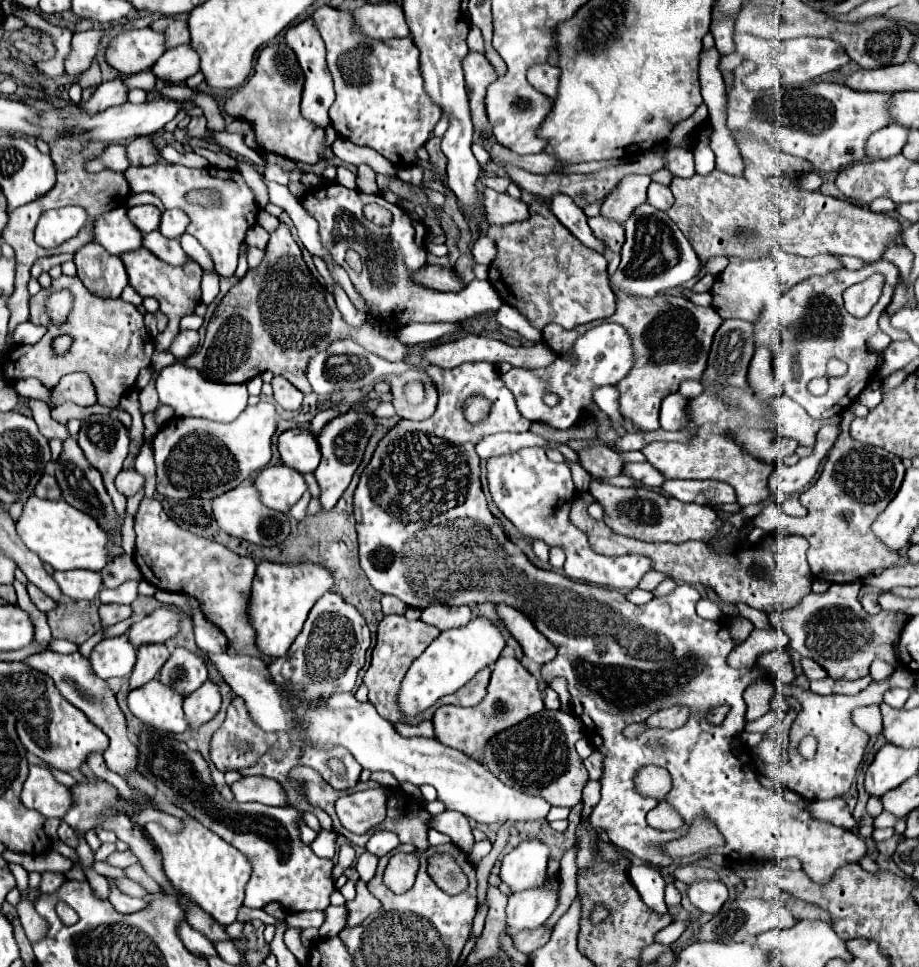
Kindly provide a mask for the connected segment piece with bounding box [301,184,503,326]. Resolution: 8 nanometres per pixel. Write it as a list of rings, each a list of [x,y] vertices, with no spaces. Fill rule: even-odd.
[[[329,184],[319,190],[311,190],[303,196],[303,206],[315,216],[319,222],[319,234],[321,242],[327,250],[331,250],[333,260],[337,262],[337,256],[345,256],[347,248],[353,248],[363,258],[363,272],[355,274],[351,268],[347,268],[353,286],[359,290],[359,294],[377,310],[393,314],[395,326],[405,326],[411,322],[461,322],[465,318],[473,318],[479,314],[491,314],[499,310],[503,300],[493,290],[493,286],[487,280],[473,280],[465,286],[461,292],[445,292],[439,294],[435,290],[427,290],[421,286],[413,286],[409,280],[409,274],[425,266],[425,228],[421,222],[413,222],[413,218],[401,210],[395,204],[389,204],[379,194],[363,194],[359,190],[349,190],[341,184]],[[369,202],[377,202],[379,206],[385,206],[393,214],[391,226],[375,226],[369,222],[361,208]],[[401,248],[409,248],[409,260],[403,256]]]

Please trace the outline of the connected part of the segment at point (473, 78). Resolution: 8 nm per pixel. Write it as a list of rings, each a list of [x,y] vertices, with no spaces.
[[[467,52],[467,56],[463,58],[463,72],[465,72],[469,106],[473,114],[473,126],[475,126],[473,142],[483,144],[483,140],[477,140],[477,138],[487,138],[491,132],[489,120],[485,114],[485,94],[487,94],[487,86],[497,80],[497,74],[493,66],[487,62],[487,58],[479,52]]]

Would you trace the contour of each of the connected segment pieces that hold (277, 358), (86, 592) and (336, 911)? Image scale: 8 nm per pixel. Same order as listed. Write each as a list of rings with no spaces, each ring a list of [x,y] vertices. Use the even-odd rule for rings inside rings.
[[[279,222],[271,232],[263,262],[249,270],[225,294],[207,324],[203,346],[197,348],[185,364],[197,368],[207,380],[229,384],[249,382],[265,370],[271,370],[275,376],[287,378],[303,394],[309,394],[311,386],[305,376],[309,356],[323,350],[337,336],[353,336],[363,348],[389,362],[405,360],[413,352],[411,346],[399,342],[395,336],[383,336],[379,326],[369,322],[361,328],[349,328],[335,306],[333,294],[309,272],[289,226]]]
[[[93,570],[55,572],[53,578],[63,594],[73,600],[93,600],[101,592],[101,574]]]
[[[329,906],[329,908],[325,908],[325,922],[319,928],[319,936],[321,938],[337,936],[345,926],[345,918],[347,918],[345,906],[337,906],[337,908]]]

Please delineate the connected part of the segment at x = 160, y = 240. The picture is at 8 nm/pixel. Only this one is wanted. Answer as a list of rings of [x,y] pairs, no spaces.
[[[159,230],[145,234],[143,236],[143,246],[147,246],[147,250],[151,250],[157,258],[165,260],[167,264],[185,266],[185,262],[189,262],[189,256],[181,248],[179,240],[169,240]]]

